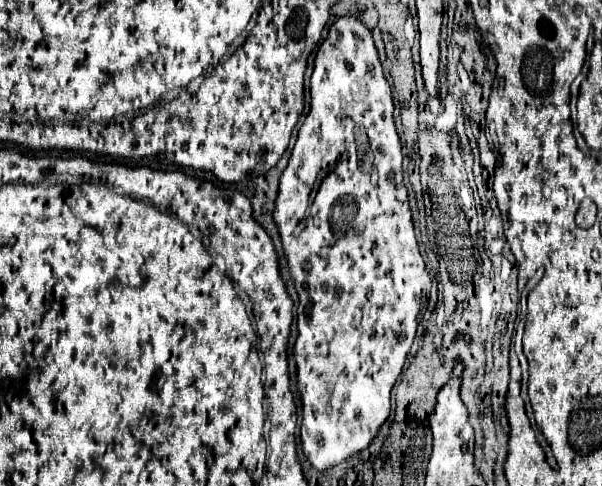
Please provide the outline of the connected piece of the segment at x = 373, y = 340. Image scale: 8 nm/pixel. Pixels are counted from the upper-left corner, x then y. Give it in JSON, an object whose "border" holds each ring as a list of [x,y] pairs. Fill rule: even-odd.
{"border":[[[343,16],[329,28],[327,38],[323,40],[323,44],[317,50],[315,68],[311,74],[311,110],[309,110],[309,114],[307,114],[307,118],[299,130],[297,144],[293,148],[289,164],[287,164],[285,172],[281,174],[279,196],[277,196],[275,212],[273,212],[273,218],[277,222],[277,228],[279,228],[279,234],[283,240],[285,256],[289,258],[295,288],[299,288],[299,314],[297,314],[299,336],[295,342],[295,362],[297,362],[297,384],[299,384],[299,392],[303,398],[301,444],[303,444],[305,456],[311,460],[315,470],[327,470],[329,466],[337,466],[343,460],[347,460],[349,456],[355,456],[357,452],[365,450],[369,446],[369,442],[375,438],[375,434],[379,432],[379,428],[383,426],[383,422],[389,418],[391,388],[393,388],[393,384],[395,384],[395,380],[397,380],[397,376],[399,376],[399,372],[407,360],[407,352],[413,344],[419,318],[425,312],[425,302],[427,302],[427,296],[431,290],[431,278],[427,274],[425,262],[419,254],[419,246],[415,240],[413,220],[411,220],[411,210],[409,210],[409,196],[407,196],[407,188],[403,184],[403,174],[401,174],[401,162],[403,162],[401,142],[399,142],[399,134],[397,134],[395,124],[393,124],[391,86],[387,84],[387,80],[383,76],[379,54],[377,54],[377,48],[373,44],[371,32],[357,18]],[[313,188],[317,188],[317,190],[315,190],[315,198],[313,198],[313,206],[311,206],[311,216],[305,218],[305,212],[309,206],[309,194]],[[299,224],[303,224],[303,228],[299,234],[295,234],[295,228]]]}

